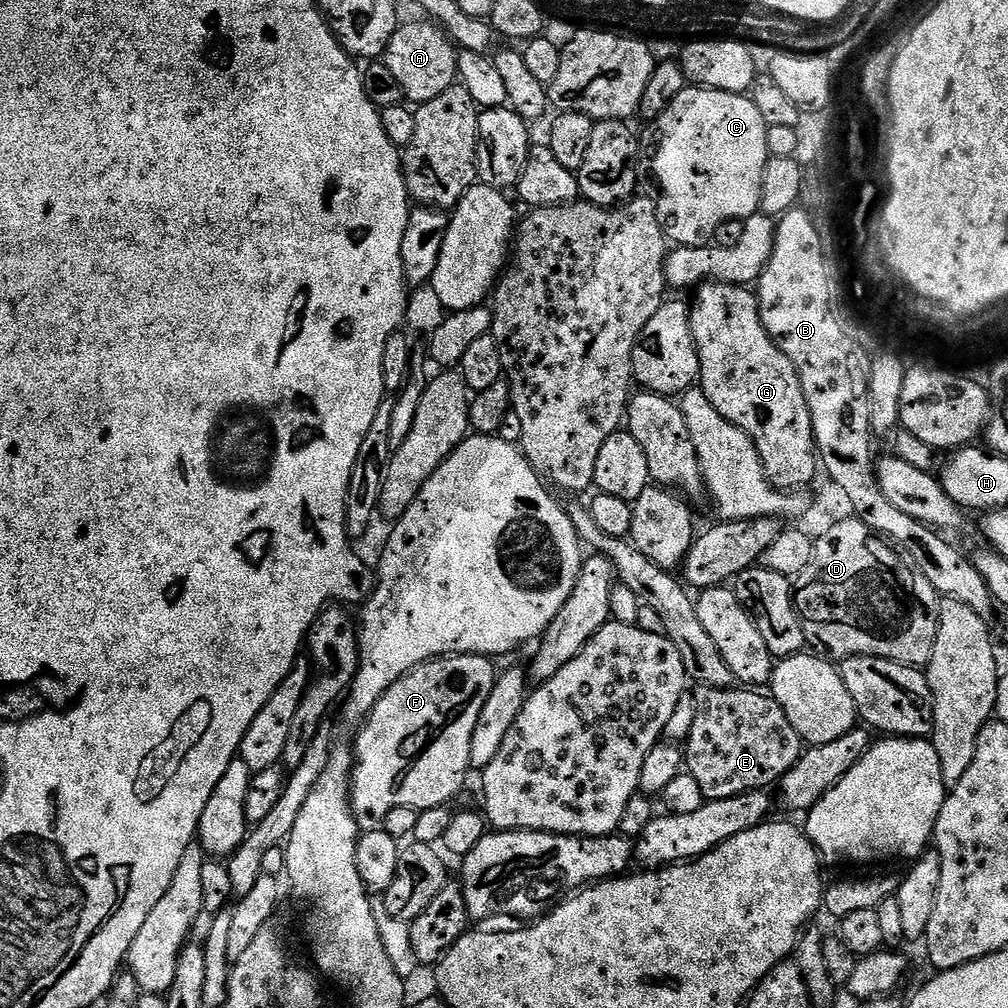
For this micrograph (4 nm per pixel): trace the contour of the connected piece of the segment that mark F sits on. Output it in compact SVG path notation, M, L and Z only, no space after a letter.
M437 656L398 678L398 682L378 698L374 710L359 725L354 747L350 805L361 833L379 829L386 814L398 810L398 806L417 810L439 808L463 790L472 768L470 737L474 735L482 706L486 706L486 698L490 698L496 685L498 668L492 664L495 663L486 656Z

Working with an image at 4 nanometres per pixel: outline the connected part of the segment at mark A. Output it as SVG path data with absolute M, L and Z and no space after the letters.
M435 23L404 24L397 27L386 46L382 62L398 80L398 86L413 105L419 106L441 96L457 83L457 49Z

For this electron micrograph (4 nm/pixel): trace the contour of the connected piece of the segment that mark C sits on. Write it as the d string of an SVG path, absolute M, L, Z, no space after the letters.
M685 86L678 94L678 98L674 98L674 102L670 102L668 109L660 115L659 120L655 121L654 128L656 128L656 153L652 156L652 172L656 175L657 186L660 187L660 197L655 197L654 203L658 214L658 222L662 226L665 237L673 245L681 248L701 247L702 240L700 240L700 236L710 235L715 228L720 228L723 224L730 223L731 220L743 222L760 212L762 178L770 159L767 146L769 127L762 118L762 114L758 114L758 106L754 106L751 95L738 92L723 92L722 90L701 88L699 86Z

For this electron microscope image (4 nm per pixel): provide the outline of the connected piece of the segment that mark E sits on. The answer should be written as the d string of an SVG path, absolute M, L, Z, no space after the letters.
M744 686L704 688L695 693L694 730L690 730L683 753L687 775L694 778L705 801L725 800L747 792L771 789L771 784L773 787L800 761L802 741L794 726L790 726L790 718L786 718L782 706L778 706L771 695L764 693L763 696L762 693Z

